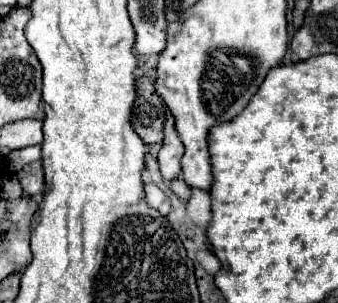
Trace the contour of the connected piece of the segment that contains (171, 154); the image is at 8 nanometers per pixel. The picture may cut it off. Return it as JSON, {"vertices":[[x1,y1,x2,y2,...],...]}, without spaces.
{"vertices":[[167,113,167,125,165,125,165,139,163,139,163,147,157,155,159,159,159,169,161,169,161,177,165,181,173,181,181,175,181,155,183,155,183,143,179,141,175,127,173,127,173,117,171,113]]}

